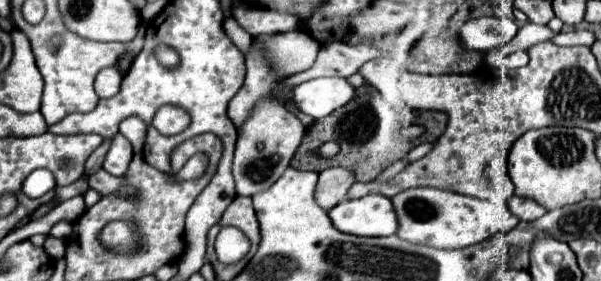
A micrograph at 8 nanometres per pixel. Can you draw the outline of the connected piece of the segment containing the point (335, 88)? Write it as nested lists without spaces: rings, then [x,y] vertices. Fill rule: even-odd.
[[[320,77],[300,83],[294,89],[294,101],[300,111],[314,119],[322,119],[344,107],[354,97],[354,87],[340,77]]]

